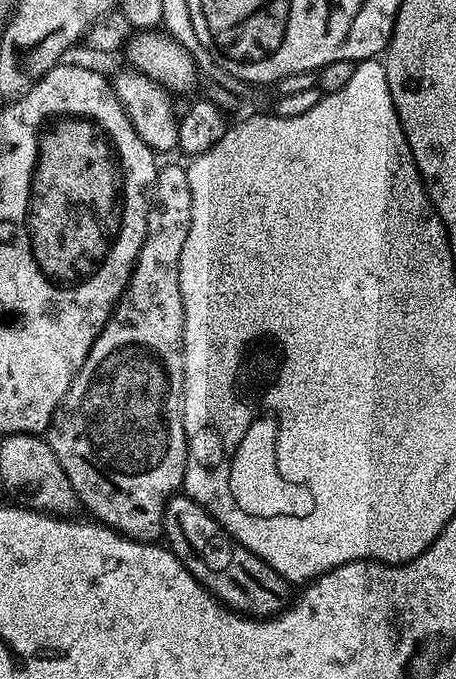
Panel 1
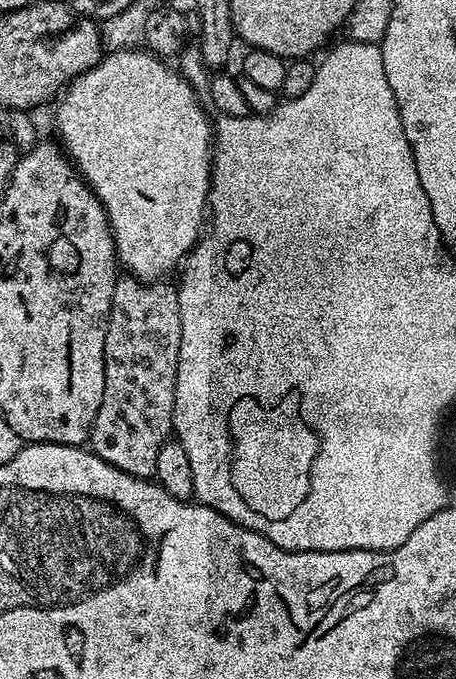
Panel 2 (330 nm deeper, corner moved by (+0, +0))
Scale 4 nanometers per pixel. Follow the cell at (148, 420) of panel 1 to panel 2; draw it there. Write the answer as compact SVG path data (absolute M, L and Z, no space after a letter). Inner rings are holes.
M124 274L117 279L114 298L112 299L112 309L108 319L108 329L106 330L106 346L104 347L104 397L102 406L98 406L98 414L92 423L92 435L90 437L91 451L96 453L98 458L102 458L110 466L122 470L131 476L137 476L143 480L155 477L158 466L158 450L173 435L172 415L174 414L174 394L176 393L176 375L178 374L178 358L180 357L180 347L182 346L182 314L178 306L178 291L172 288L168 282L145 282L136 279L131 274Z

